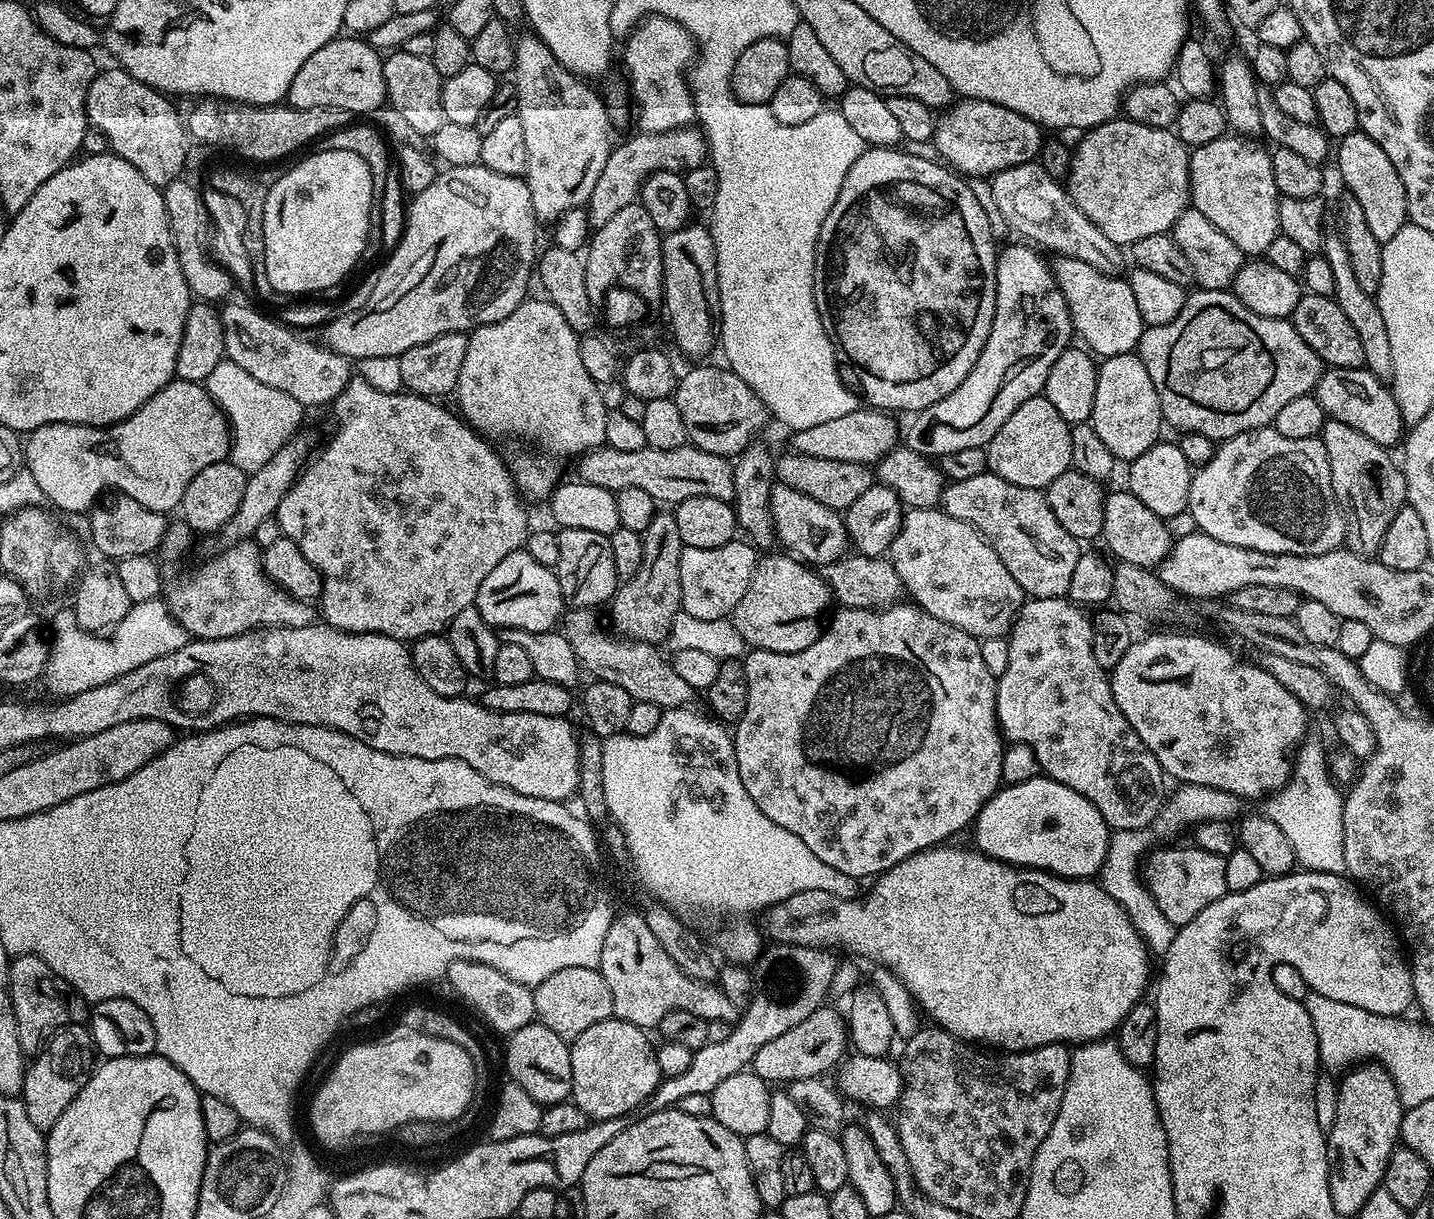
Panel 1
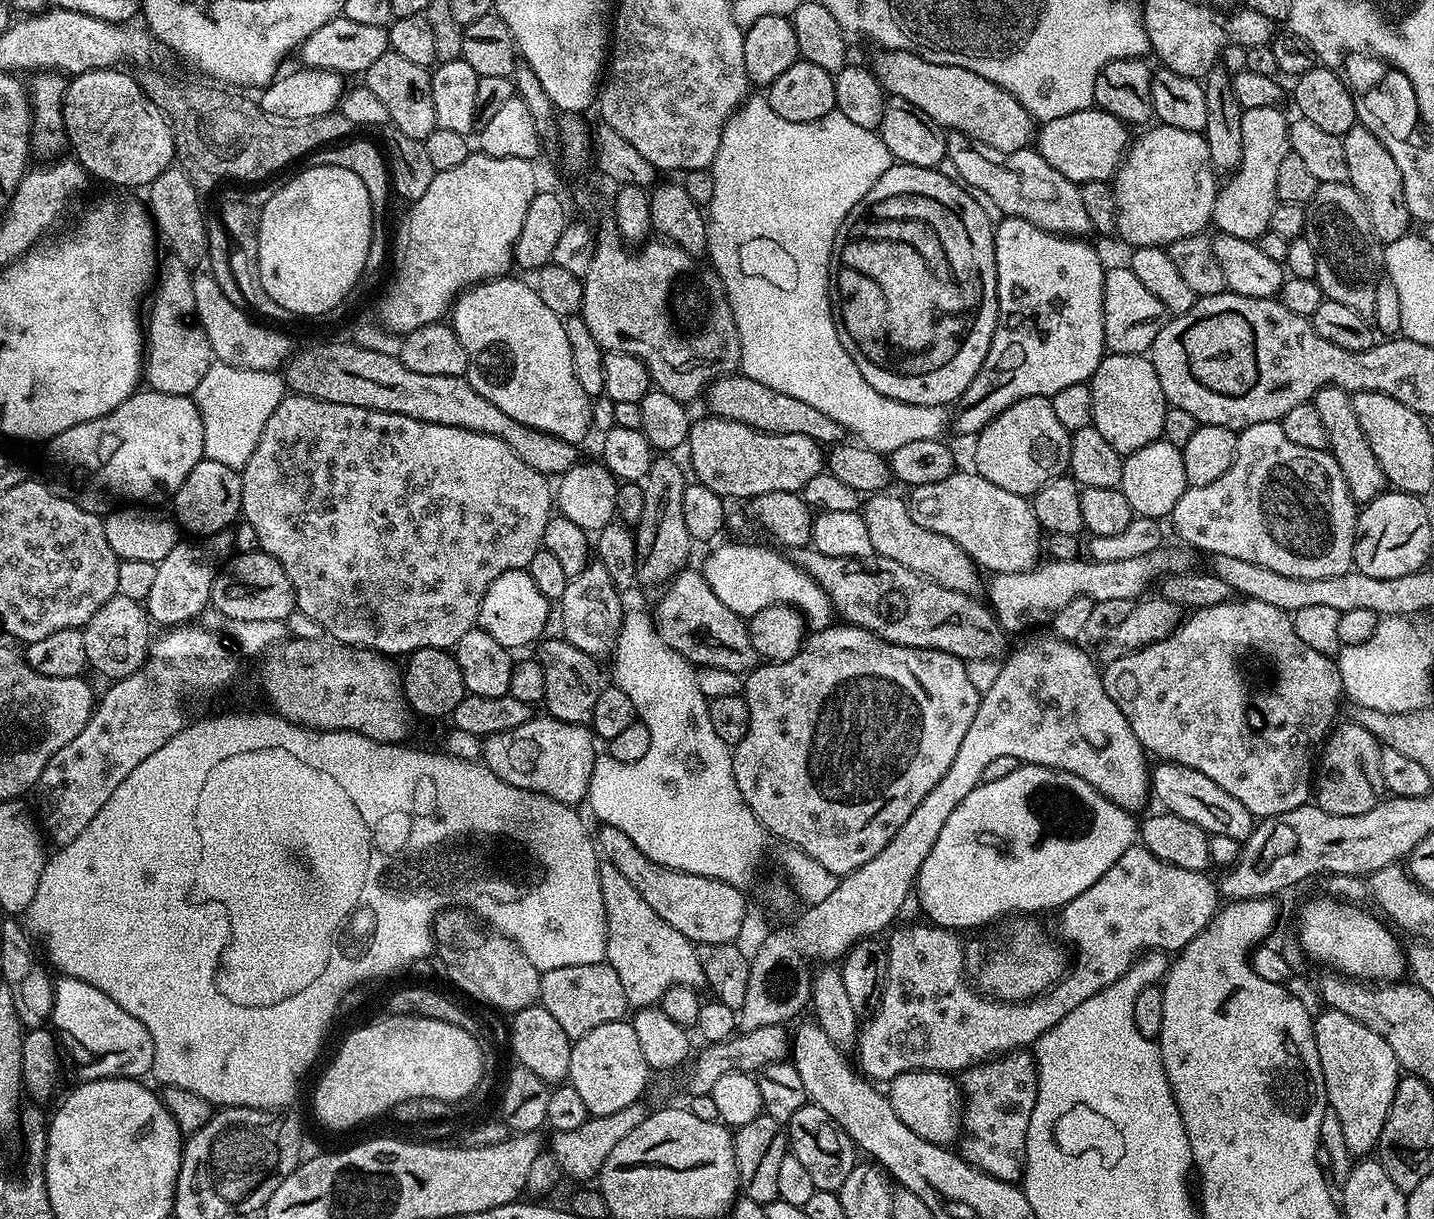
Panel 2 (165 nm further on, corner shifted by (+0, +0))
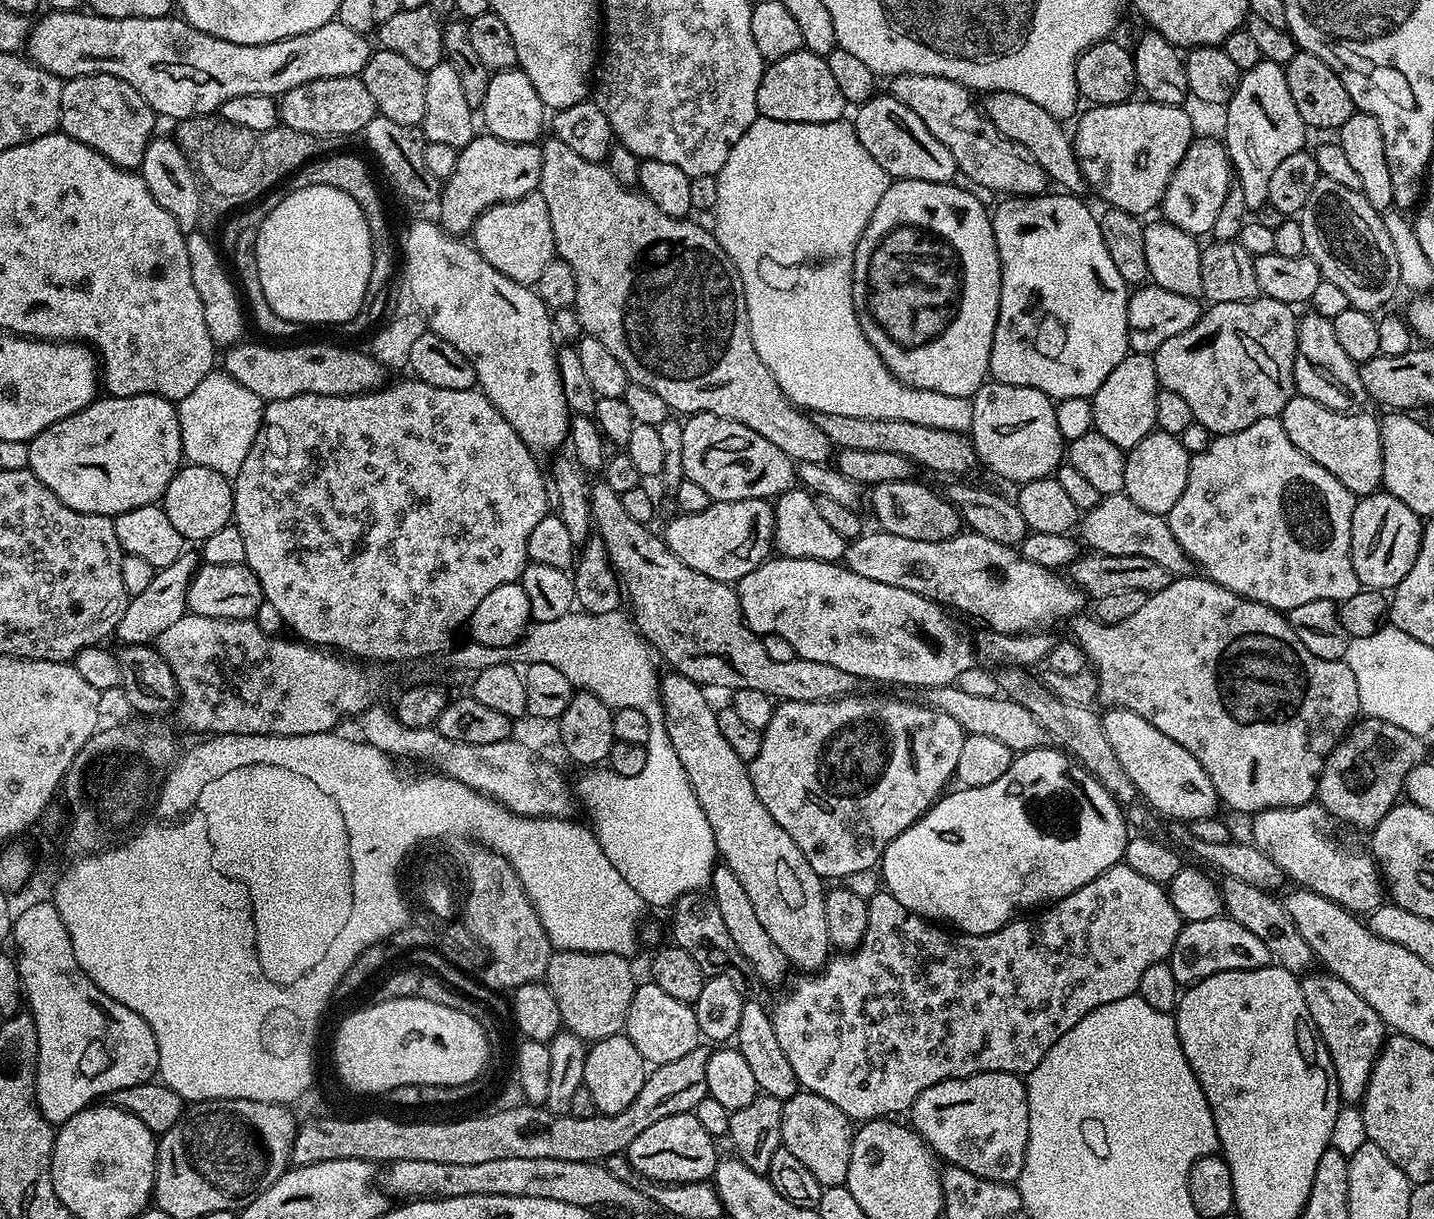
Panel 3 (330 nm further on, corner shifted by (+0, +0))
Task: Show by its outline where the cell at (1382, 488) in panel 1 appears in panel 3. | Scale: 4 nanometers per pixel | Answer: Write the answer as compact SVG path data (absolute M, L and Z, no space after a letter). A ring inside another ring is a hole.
M1308 310L1305 316L1299 317L1296 325L1296 357L1294 358L1294 382L1296 383L1296 392L1306 398L1314 398L1314 402L1322 402L1335 412L1358 412L1365 407L1364 403L1369 403L1370 397L1368 391L1362 386L1360 370L1356 363L1342 350L1338 343L1338 338L1334 334L1332 321L1324 316L1318 315L1314 310Z

